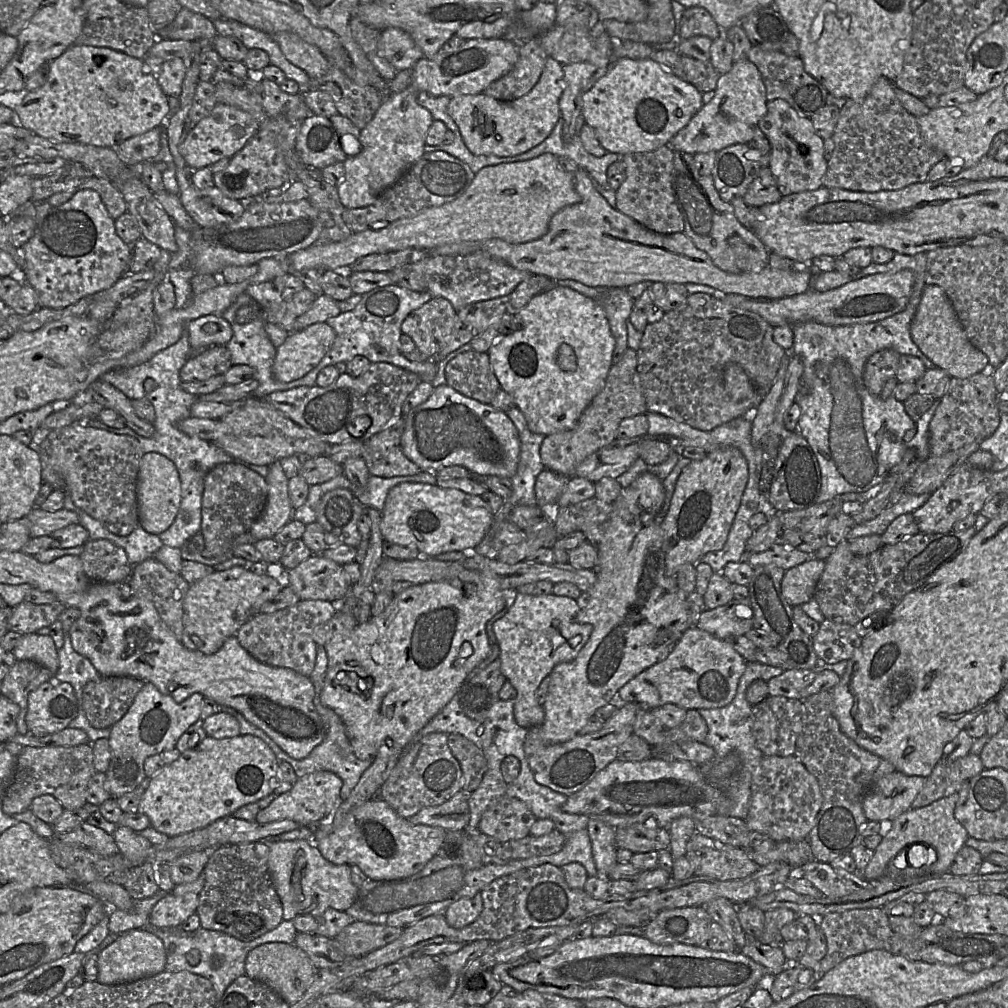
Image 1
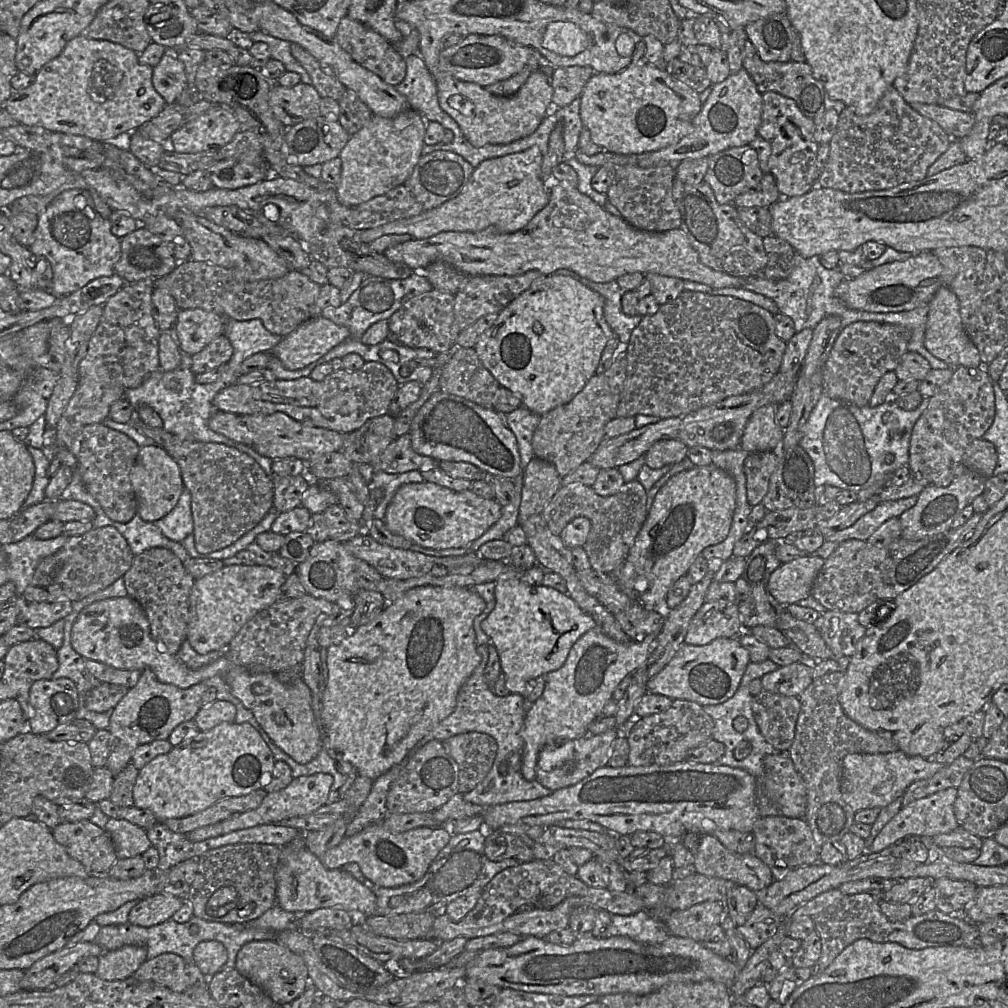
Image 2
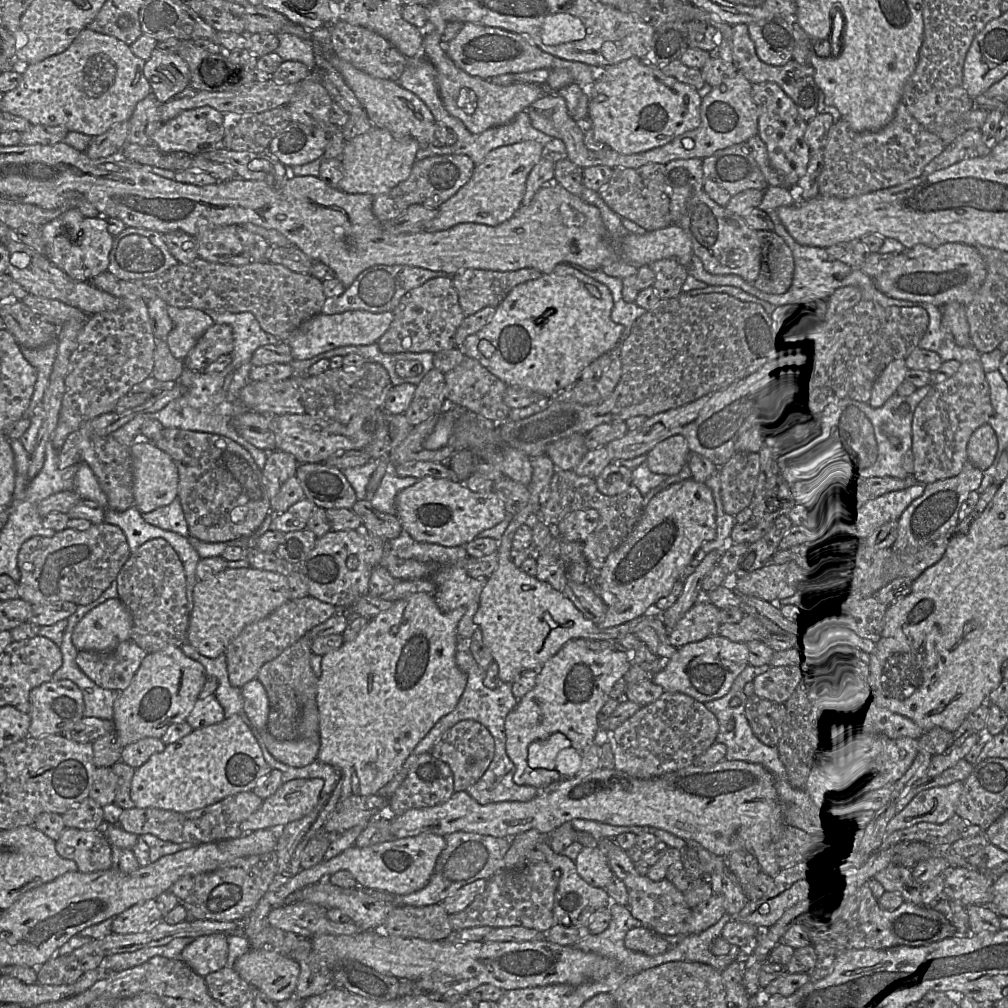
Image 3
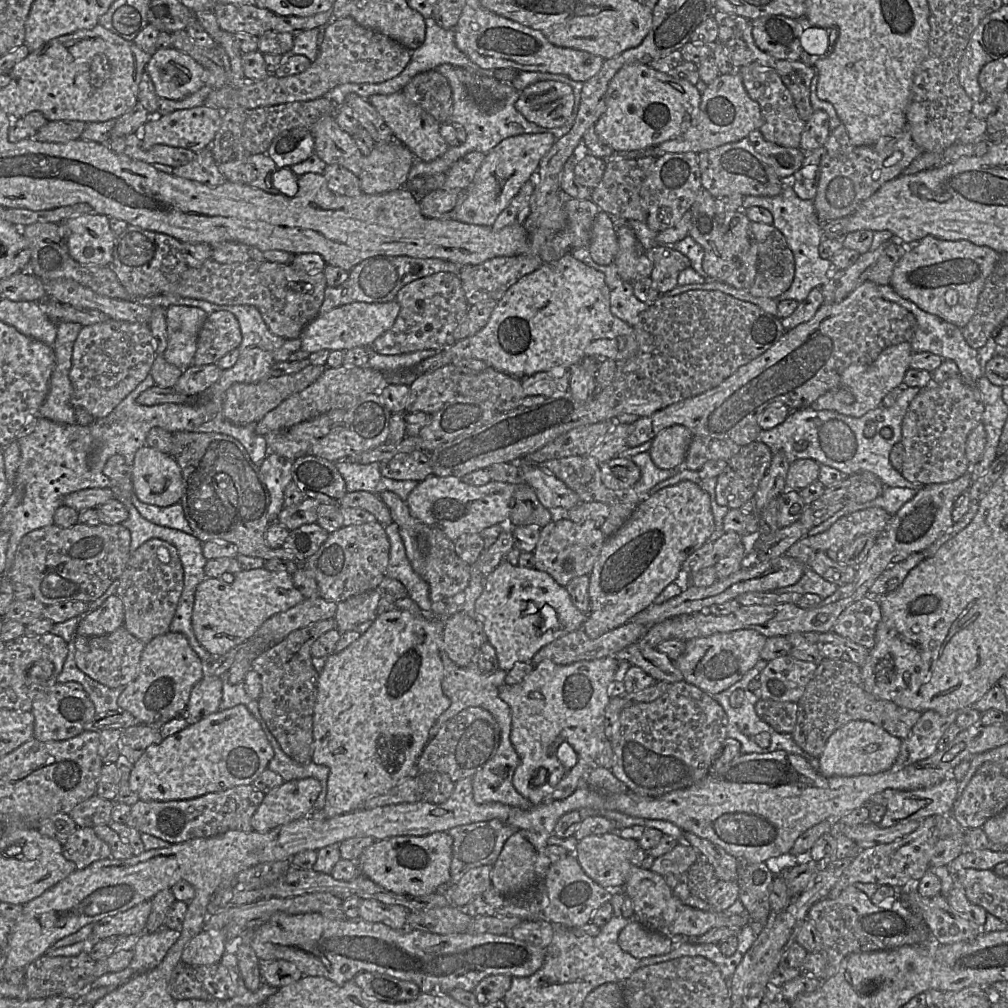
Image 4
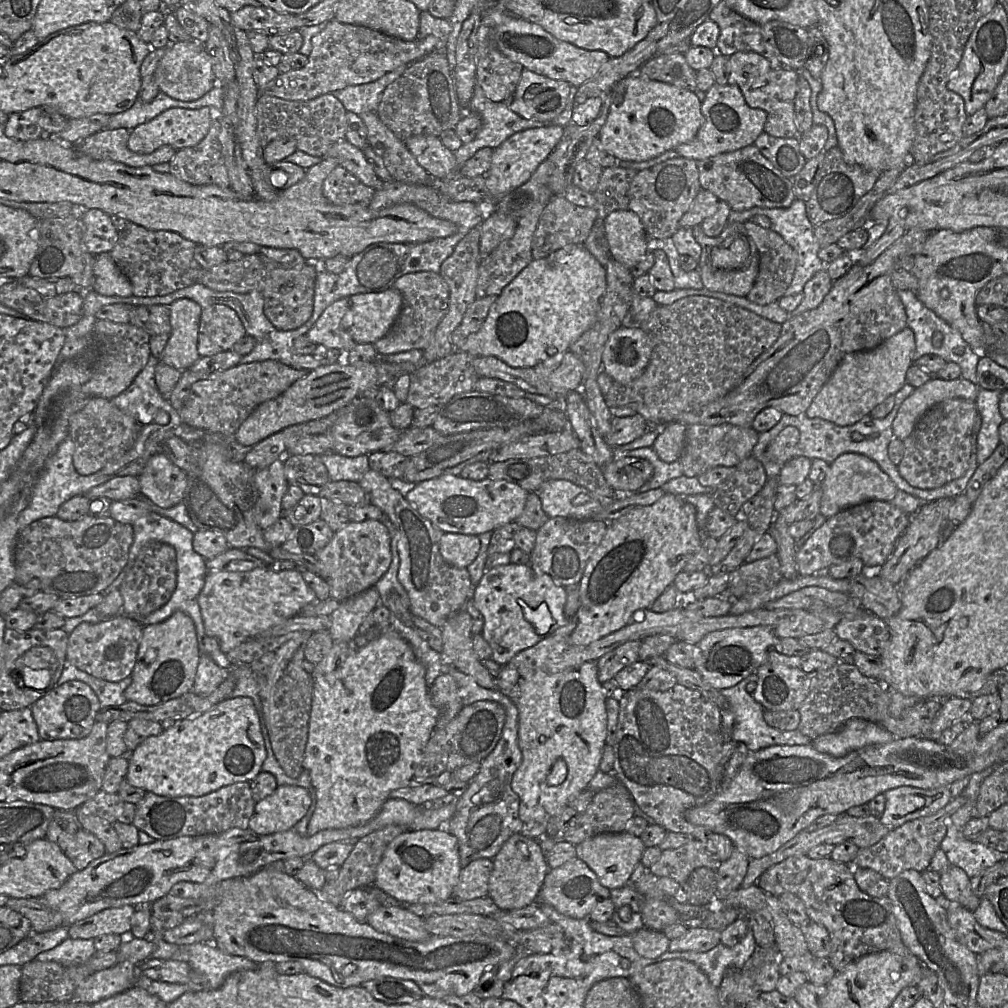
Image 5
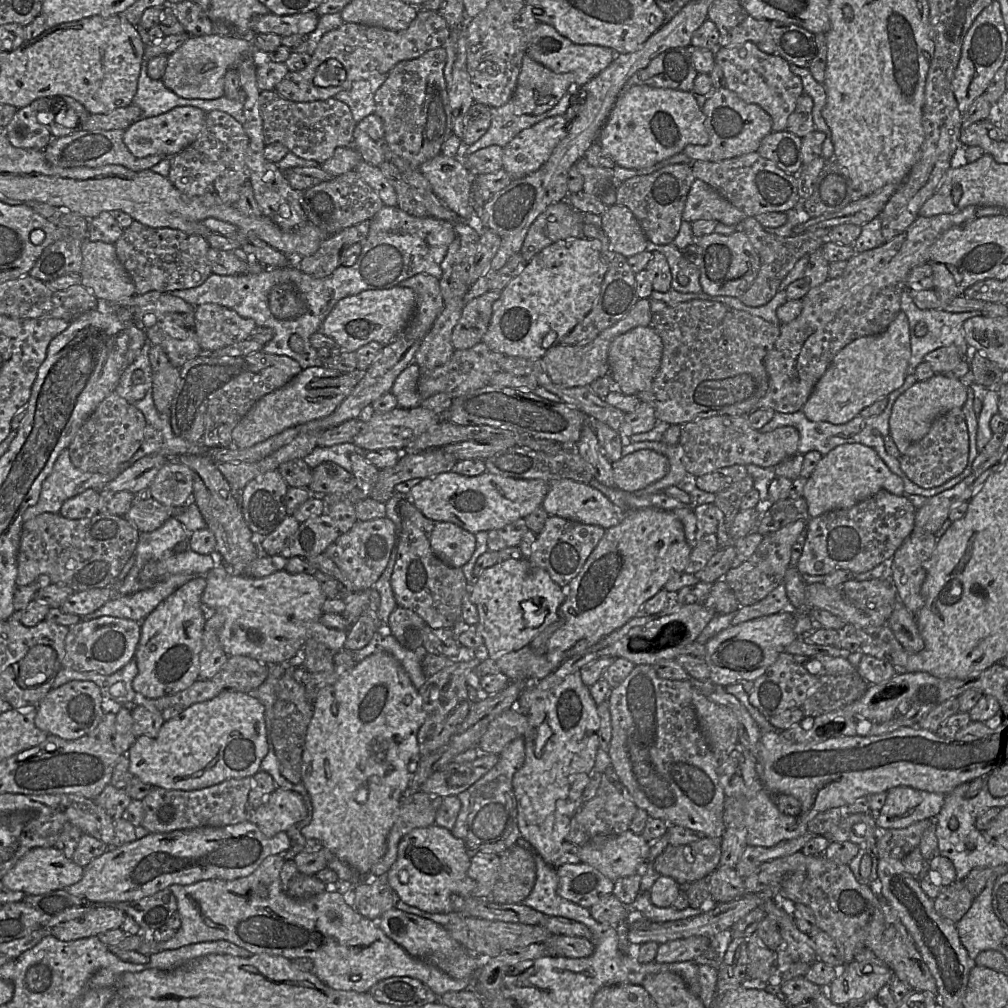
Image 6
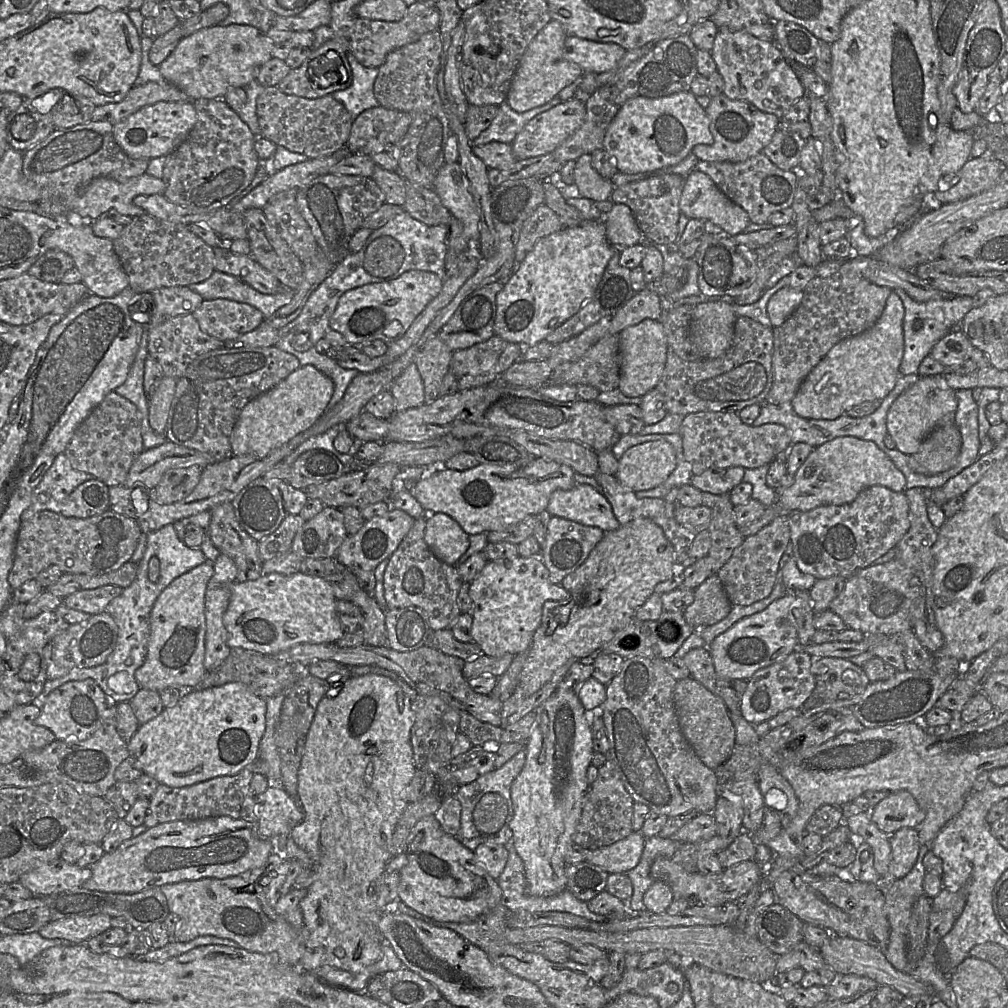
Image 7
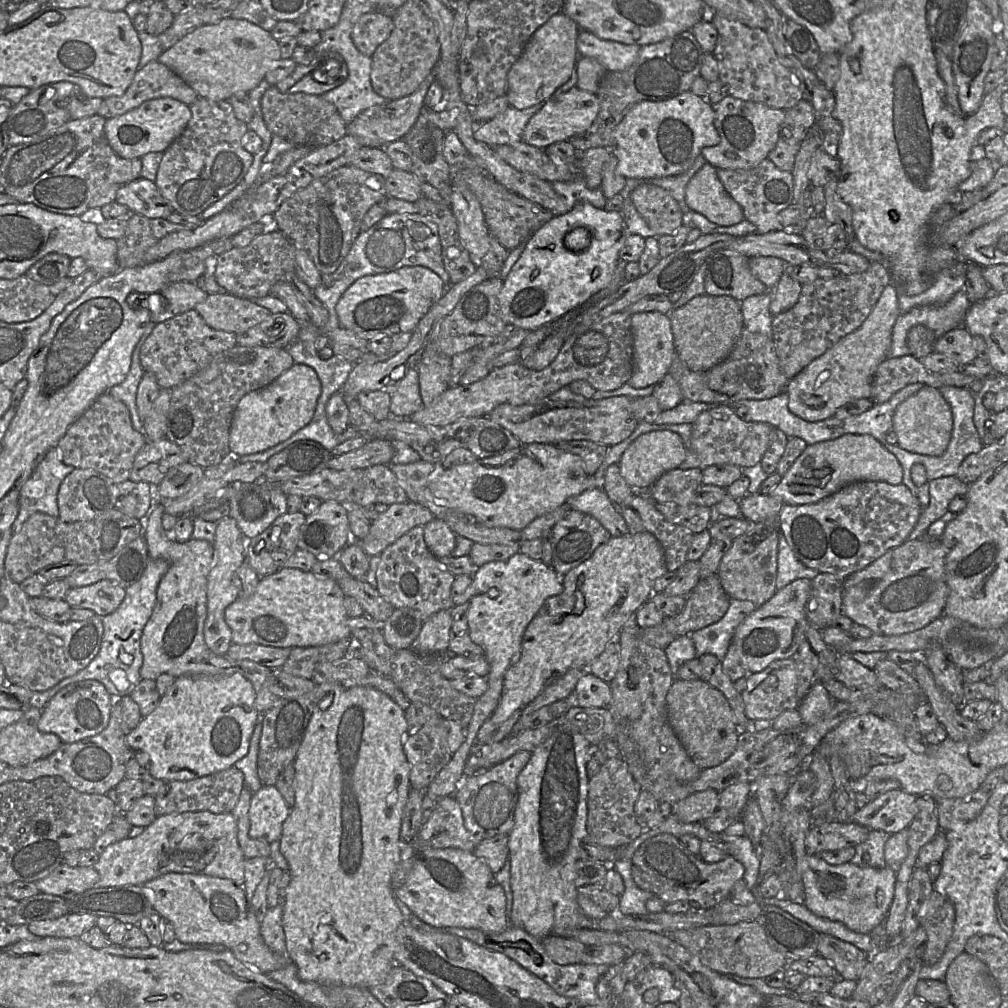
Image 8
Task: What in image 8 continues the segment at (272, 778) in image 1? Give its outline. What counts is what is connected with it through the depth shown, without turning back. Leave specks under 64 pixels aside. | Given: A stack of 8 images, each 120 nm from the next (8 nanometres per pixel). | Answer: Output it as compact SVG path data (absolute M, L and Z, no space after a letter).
M239 673L224 676L179 676L175 678L166 693L160 698L157 707L150 714L142 717L138 726L126 735L126 744L131 751L132 757L140 766L145 767L152 777L165 782L188 781L223 771L232 767L233 764L243 758L249 750L250 738L258 719L258 712L255 708L255 697L255 691L250 681Z

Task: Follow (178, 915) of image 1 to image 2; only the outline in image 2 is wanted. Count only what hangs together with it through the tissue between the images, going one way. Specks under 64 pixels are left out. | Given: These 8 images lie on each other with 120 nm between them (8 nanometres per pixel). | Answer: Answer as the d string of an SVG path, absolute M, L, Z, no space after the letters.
M156 894L140 900L130 911L128 923L140 927L152 927L170 919L184 904L173 896Z

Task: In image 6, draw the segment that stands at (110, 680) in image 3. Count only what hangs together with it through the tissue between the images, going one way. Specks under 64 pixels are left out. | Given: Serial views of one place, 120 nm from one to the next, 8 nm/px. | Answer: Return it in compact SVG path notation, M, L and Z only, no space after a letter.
M101 616L90 620L81 620L69 627L65 637L62 668L75 671L94 671L103 675L113 674L135 659L140 632L140 622L128 618Z

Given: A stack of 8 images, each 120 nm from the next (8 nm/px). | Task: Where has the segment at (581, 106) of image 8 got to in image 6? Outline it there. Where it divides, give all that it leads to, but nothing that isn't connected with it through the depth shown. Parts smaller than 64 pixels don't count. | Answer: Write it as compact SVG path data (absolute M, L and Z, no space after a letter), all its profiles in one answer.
M564 114L522 130L503 148L503 169L515 179L536 172L566 137L568 124Z

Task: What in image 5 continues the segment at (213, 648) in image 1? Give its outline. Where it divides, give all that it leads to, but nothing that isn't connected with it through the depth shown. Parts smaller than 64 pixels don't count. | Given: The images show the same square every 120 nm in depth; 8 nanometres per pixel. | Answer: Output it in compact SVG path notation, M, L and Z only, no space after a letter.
M270 567L246 572L208 570L198 596L205 633L217 640L225 654L245 640L296 616L305 605L316 600L314 591L302 577L301 569L274 571Z

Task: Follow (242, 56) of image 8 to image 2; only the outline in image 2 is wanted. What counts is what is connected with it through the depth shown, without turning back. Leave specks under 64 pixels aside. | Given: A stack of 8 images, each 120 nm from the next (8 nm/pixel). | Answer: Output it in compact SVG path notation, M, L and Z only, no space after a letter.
M167 50L160 62L153 67L152 83L167 104L177 102L188 87L185 65L176 53Z

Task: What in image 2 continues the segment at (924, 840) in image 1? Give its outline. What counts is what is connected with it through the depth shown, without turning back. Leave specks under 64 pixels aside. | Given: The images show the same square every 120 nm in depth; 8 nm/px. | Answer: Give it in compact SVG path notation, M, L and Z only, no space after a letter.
M948 788L925 798L915 800L901 808L899 813L884 827L874 840L870 849L878 853L910 836L934 837L954 831L959 823L954 814L954 803L957 798L957 788Z

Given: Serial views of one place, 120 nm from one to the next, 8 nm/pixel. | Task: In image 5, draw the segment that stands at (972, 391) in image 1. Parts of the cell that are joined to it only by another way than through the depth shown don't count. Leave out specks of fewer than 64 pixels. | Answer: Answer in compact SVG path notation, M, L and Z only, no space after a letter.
M952 398L931 407L904 441L904 454L898 464L900 475L921 489L941 487L965 474L971 457L971 433L978 414L975 401Z

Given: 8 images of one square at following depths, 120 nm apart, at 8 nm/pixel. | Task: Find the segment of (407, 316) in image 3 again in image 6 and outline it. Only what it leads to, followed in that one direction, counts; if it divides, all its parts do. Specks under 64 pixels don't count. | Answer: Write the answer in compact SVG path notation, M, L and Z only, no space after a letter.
M417 274L398 284L410 288L416 295L414 313L398 337L421 341L443 310L439 280L427 274Z

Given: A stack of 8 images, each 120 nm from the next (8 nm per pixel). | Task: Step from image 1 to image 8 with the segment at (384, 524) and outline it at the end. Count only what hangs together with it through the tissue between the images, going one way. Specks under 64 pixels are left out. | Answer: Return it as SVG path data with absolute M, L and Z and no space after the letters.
M542 443L521 445L498 456L476 459L474 462L448 469L440 466L437 473L429 474L430 491L440 504L473 517L485 527L518 531L537 516L565 504L568 498L596 486L596 479L586 474L583 461L578 455L559 449L555 444Z

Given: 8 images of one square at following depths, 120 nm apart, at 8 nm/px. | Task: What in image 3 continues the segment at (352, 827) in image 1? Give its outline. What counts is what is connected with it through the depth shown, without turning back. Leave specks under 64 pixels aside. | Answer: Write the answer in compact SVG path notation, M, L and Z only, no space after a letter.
M421 833L417 836L393 839L388 842L368 847L349 847L337 856L321 861L309 869L301 869L276 892L266 891L266 899L272 908L284 905L290 894L318 882L323 876L331 876L340 870L349 871L357 884L365 889L385 891L394 895L404 895L424 888L435 868L438 856L446 847L446 837L431 833Z

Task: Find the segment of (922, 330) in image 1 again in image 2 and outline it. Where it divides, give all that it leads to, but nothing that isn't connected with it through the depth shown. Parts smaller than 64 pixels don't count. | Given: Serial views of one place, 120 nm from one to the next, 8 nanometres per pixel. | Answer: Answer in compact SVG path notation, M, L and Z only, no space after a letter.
M941 286L928 304L929 312L924 336L924 345L936 358L949 364L949 368L980 367L978 348L966 333L961 315L960 303L956 294L947 286Z

